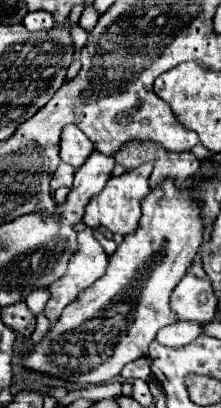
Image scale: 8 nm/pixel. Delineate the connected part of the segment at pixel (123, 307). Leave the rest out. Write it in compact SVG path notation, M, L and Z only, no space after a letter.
M164 181L160 187L150 189L146 199L142 199L142 217L138 231L124 237L118 249L110 255L108 271L64 309L46 337L36 343L36 347L22 359L22 367L80 385L102 385L120 375L126 363L144 357L156 333L162 327L178 321L178 315L170 309L170 295L178 281L186 275L204 241L202 219L198 219L200 205L202 203L194 203L194 199L190 199L188 189L180 189L170 181Z

